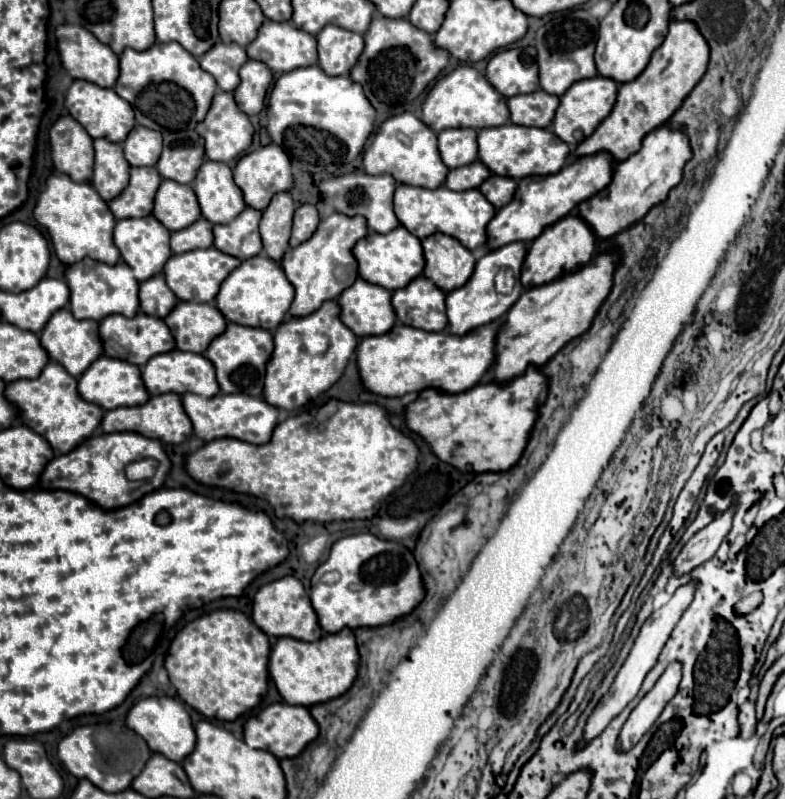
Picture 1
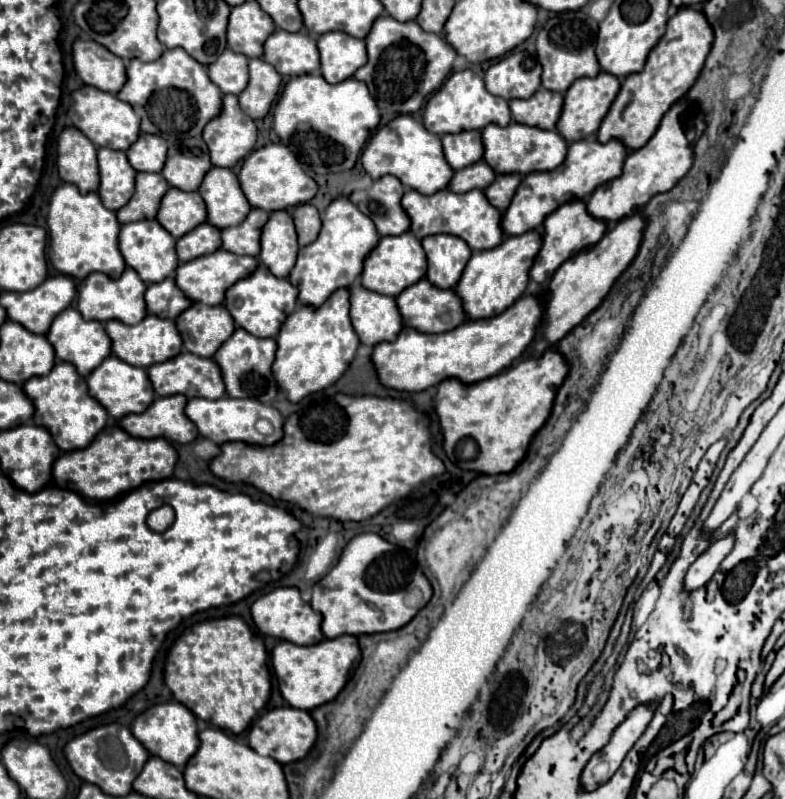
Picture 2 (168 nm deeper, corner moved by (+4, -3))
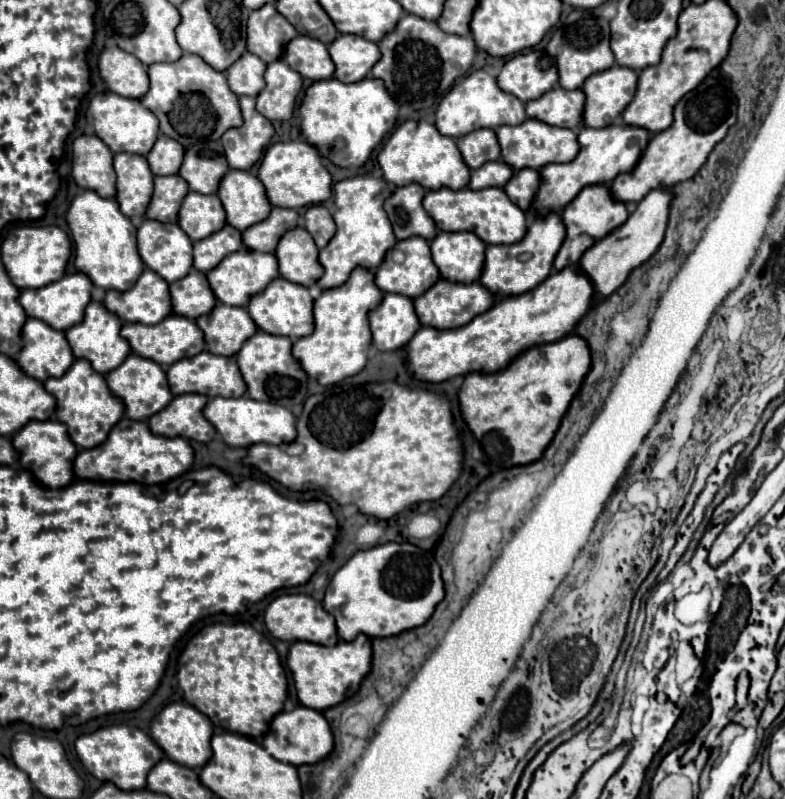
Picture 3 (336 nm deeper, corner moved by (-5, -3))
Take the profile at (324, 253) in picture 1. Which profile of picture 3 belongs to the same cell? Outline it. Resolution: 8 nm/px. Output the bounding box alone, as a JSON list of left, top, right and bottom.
[316,176,396,290]

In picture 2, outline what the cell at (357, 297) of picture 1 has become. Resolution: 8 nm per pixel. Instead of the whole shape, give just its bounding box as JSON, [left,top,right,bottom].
[351,286,403,346]

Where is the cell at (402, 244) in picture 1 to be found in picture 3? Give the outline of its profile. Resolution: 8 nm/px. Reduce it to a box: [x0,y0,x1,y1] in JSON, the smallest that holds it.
[374,236,440,298]

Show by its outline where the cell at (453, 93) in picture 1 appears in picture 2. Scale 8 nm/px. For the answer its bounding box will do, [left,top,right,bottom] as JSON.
[423,69,511,134]

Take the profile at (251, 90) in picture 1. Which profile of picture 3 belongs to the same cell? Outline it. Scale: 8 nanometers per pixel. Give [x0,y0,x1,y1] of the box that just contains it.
[256,60,302,120]

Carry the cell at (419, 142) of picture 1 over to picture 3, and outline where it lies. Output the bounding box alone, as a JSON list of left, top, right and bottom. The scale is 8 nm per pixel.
[378,120,470,190]

